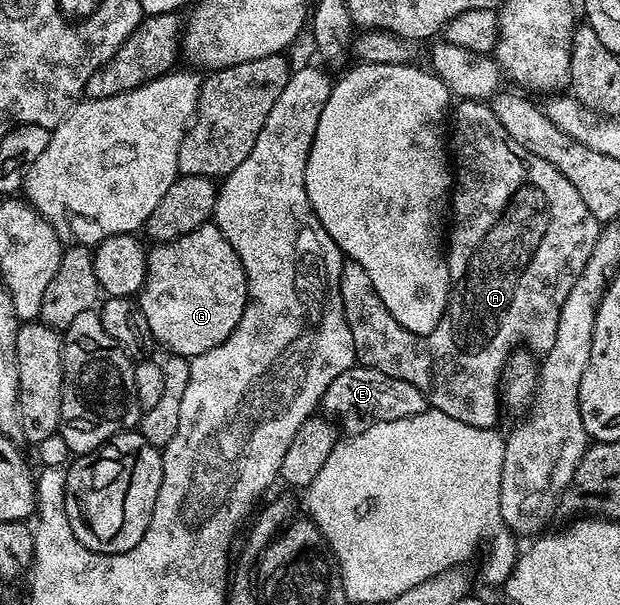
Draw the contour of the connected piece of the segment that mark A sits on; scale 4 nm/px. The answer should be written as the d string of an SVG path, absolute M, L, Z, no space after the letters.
M465 99L456 102L453 107L453 119L455 115L455 132L450 132L449 143L453 148L453 198L449 203L449 211L453 218L449 223L449 238L445 243L447 264L449 265L449 277L451 278L451 296L447 298L447 308L433 333L411 336L403 326L385 309L381 297L377 297L377 289L373 289L373 281L369 281L369 273L361 269L359 263L344 262L341 273L341 301L345 321L353 333L353 345L355 346L356 360L364 367L372 367L389 377L397 377L401 381L409 381L409 385L417 385L421 393L427 398L428 404L434 410L445 413L445 417L453 417L453 421L465 421L465 425L474 427L496 426L501 412L501 384L503 373L507 370L507 361L511 358L511 352L520 345L526 345L532 352L546 353L553 349L553 341L557 341L557 321L561 317L561 305L565 305L565 299L569 297L569 291L573 285L577 285L577 277L585 269L589 261L589 253L593 253L593 245L597 245L597 237L601 230L599 220L585 209L585 201L581 201L581 193L565 181L565 177L549 161L529 153L529 149L521 149L509 133L505 133L505 125L497 119L497 113L486 102L474 99Z

